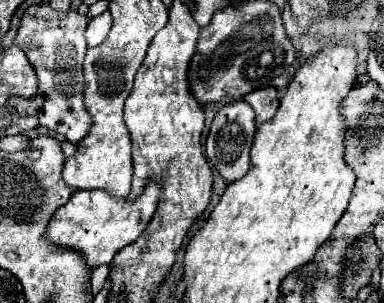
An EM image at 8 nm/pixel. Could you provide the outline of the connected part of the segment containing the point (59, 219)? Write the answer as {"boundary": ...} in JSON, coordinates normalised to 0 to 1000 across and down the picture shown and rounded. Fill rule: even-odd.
{"boundary":[[[380,611],[380,637],[370,637],[370,650],[359,650],[359,663],[349,670],[333,670],[328,657],[307,663],[302,650],[286,650],[286,637],[266,637],[260,624],[193,637],[182,663],[135,710],[120,756],[120,795],[130,795],[130,809],[146,815],[203,828],[234,888],[286,875],[297,842],[318,815],[349,802],[380,756],[391,716],[401,710],[406,663],[411,663],[406,611]]]}

